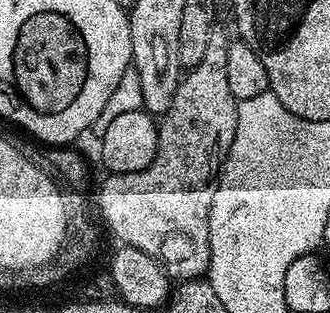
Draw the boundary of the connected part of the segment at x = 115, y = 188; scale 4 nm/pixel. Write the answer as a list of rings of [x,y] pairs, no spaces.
[[[212,31],[202,62],[187,69],[180,85],[176,87],[170,106],[162,113],[152,165],[137,172],[105,175],[105,180],[94,195],[94,204],[103,227],[108,227],[120,239],[121,245],[142,250],[153,260],[160,261],[164,271],[176,282],[201,279],[210,266],[212,189],[216,187],[220,167],[224,165],[234,142],[234,130],[238,123],[237,100],[234,94],[230,94],[226,79],[226,50],[230,36],[220,31]]]

